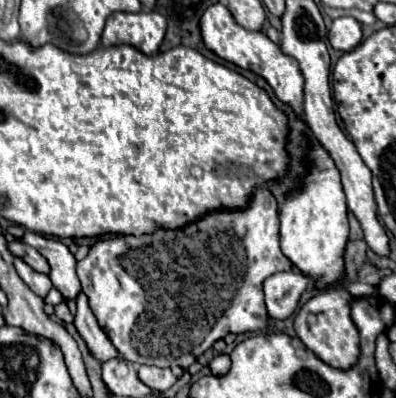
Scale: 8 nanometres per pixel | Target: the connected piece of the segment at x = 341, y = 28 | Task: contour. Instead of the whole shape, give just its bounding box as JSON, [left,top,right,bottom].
[329,16,363,52]

